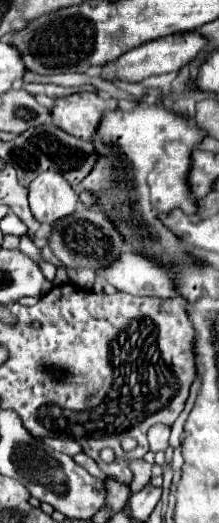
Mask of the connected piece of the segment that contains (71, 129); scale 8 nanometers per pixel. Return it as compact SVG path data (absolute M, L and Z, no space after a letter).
M77 92L71 96L55 98L51 106L51 120L63 132L81 140L91 140L105 110L115 110L115 98L99 96L97 92Z

